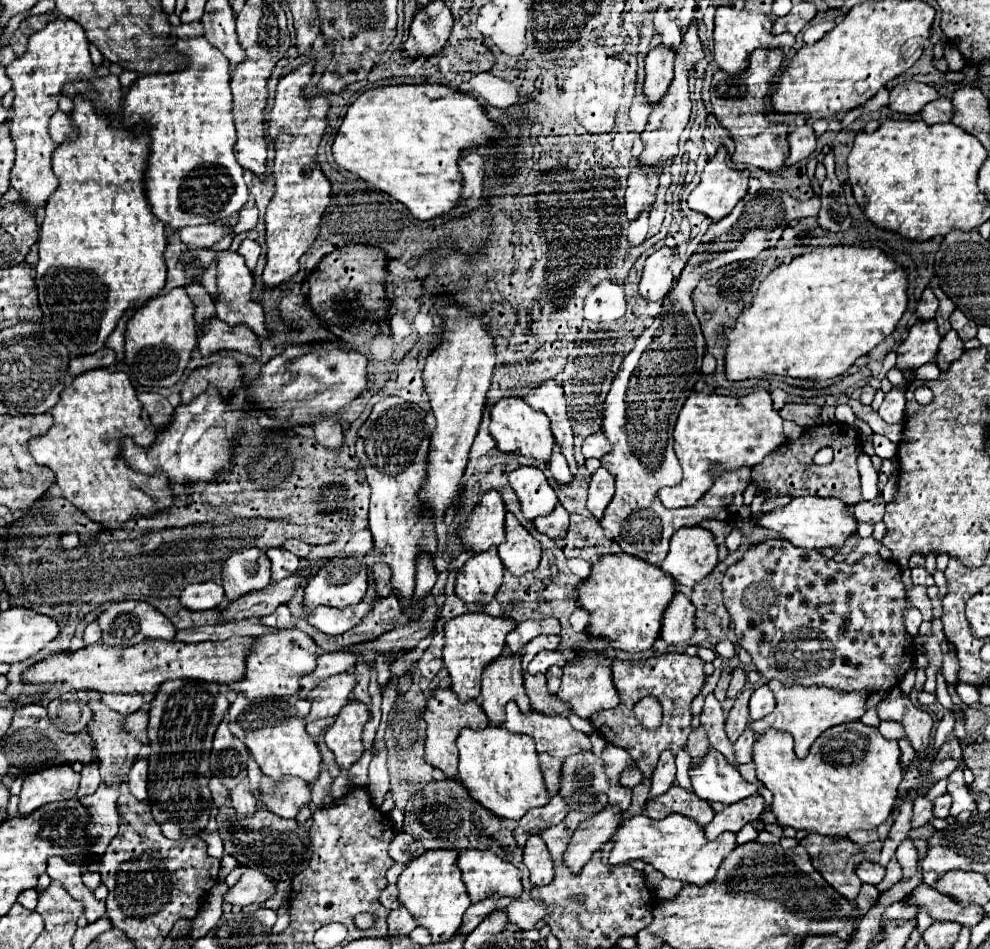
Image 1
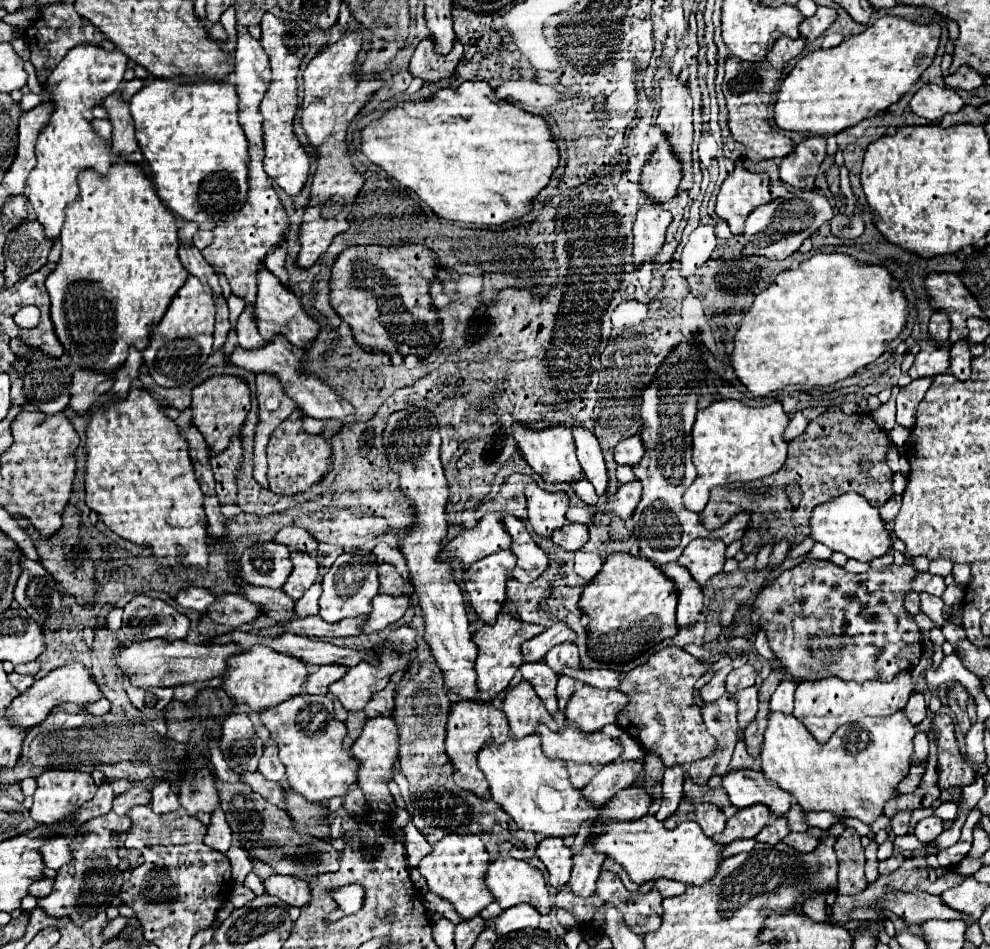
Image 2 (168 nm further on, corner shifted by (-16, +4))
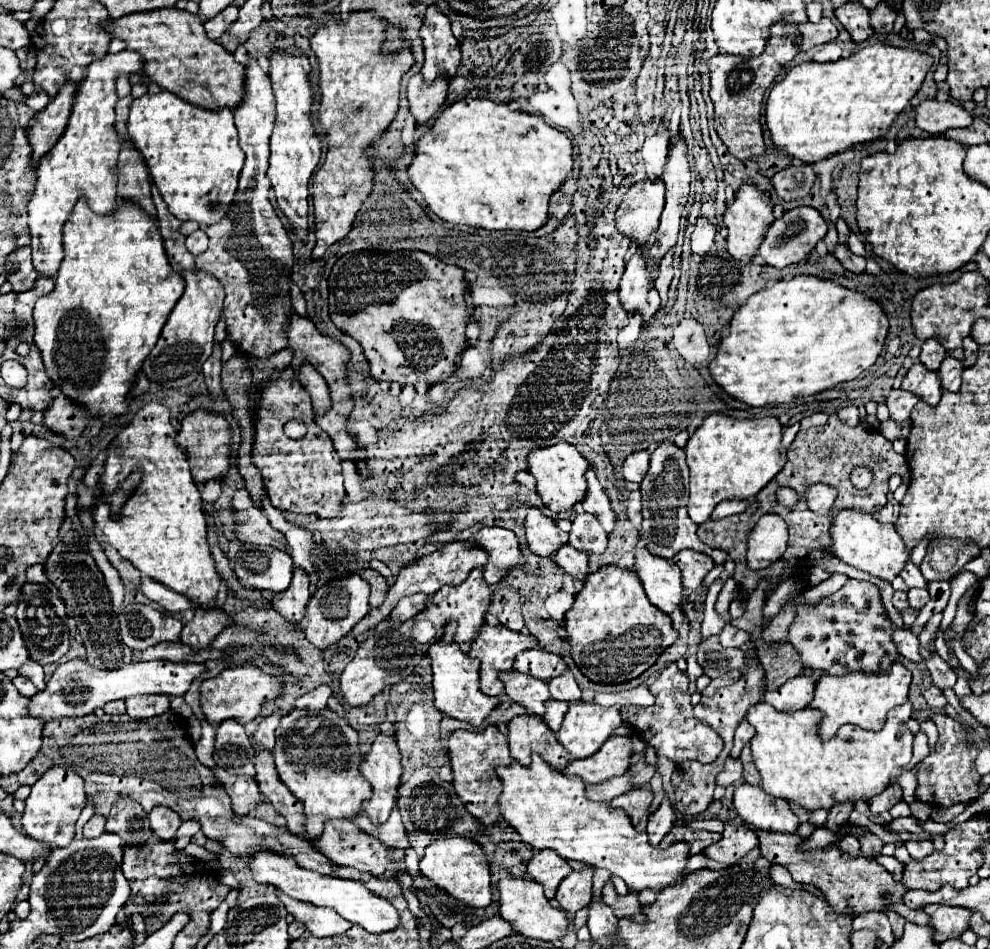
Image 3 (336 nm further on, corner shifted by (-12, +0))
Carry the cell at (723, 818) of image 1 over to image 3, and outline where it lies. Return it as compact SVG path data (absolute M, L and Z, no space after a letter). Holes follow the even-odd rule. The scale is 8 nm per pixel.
M726 825L722 831L722 839L718 843L710 845L708 849L704 849L704 855L722 863L724 867L732 867L732 865L740 863L742 857L748 851L752 851L756 845L758 845L756 833L750 827Z

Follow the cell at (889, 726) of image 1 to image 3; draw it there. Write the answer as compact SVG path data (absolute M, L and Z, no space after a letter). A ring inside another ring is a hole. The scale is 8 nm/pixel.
M916 767L912 771L898 771L894 773L894 777L898 777L898 785L904 789L904 801L908 805L912 805L916 801L914 797L914 789L916 789Z

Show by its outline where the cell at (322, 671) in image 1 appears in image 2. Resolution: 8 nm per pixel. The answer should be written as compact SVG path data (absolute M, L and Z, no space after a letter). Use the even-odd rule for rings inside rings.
M330 663L330 665L320 665L306 683L306 693L312 695L326 695L328 693L328 685L338 681L340 677L344 677L344 673L348 671L348 667L338 665L338 663Z

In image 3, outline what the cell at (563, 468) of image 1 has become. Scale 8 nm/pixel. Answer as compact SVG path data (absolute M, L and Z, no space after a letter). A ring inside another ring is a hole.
M578 513L572 521L570 531L570 545L578 551L602 555L608 545L608 535L604 533L602 525L590 513Z

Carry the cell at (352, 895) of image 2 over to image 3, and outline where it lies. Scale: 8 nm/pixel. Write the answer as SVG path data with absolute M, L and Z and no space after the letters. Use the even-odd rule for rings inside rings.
M268 849L254 853L248 861L248 867L250 867L256 883L272 885L272 887L284 891L286 895L290 895L292 899L308 901L318 907L332 907L334 911L338 911L340 917L364 927L370 933L386 933L386 931L400 927L398 909L388 899L368 891L364 887L364 883L360 883L360 881L346 881L346 879L338 879L332 875L322 875L316 871L300 869L292 857L286 857L282 853L268 851Z

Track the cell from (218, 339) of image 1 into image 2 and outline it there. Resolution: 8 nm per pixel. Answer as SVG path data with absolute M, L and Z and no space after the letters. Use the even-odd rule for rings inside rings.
M276 335L274 339L268 341L268 345L264 345L264 349L240 349L240 345L234 347L234 351L228 355L228 361L238 365L238 367L244 367L244 369L250 369L254 373L276 373L278 381L282 383L284 387L284 393L296 401L296 405L302 409L304 415L310 415L310 417L316 417L316 419L334 419L334 421L340 421L344 423L344 419L348 415L354 415L354 407L350 403L346 403L344 399L340 399L326 383L322 383L320 379L316 377L308 377L302 373L300 369L300 359L302 359L304 351L294 347L292 343L288 343L284 337Z

